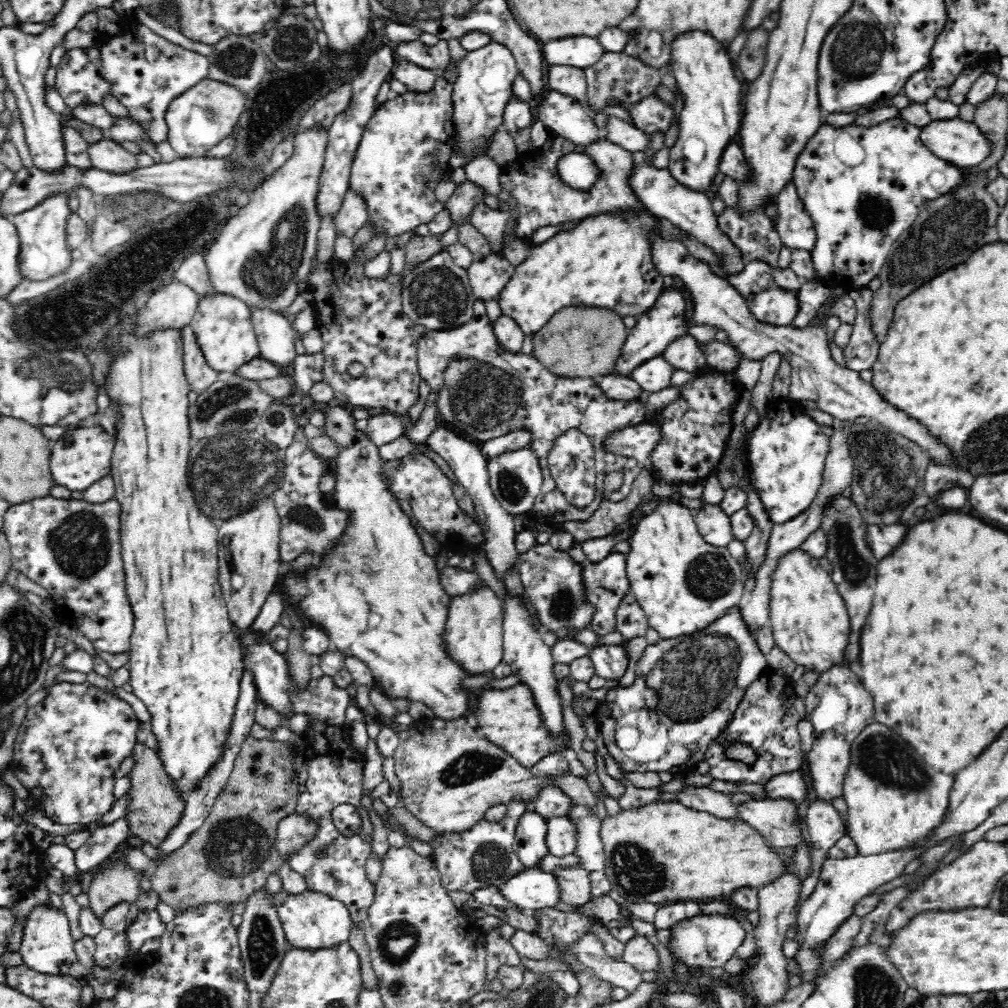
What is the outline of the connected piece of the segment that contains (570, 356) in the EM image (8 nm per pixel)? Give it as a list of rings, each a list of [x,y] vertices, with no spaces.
[[[564,305],[548,319],[540,330],[533,335],[533,353],[539,360],[560,375],[585,376],[597,378],[601,374],[614,373],[616,363],[623,354],[629,329],[624,324],[624,316],[611,308],[604,306]]]

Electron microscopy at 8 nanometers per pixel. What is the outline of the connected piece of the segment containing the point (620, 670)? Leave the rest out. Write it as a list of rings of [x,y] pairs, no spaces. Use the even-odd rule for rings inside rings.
[[[597,645],[589,649],[589,659],[595,674],[607,679],[620,678],[627,669],[628,659],[622,645]]]

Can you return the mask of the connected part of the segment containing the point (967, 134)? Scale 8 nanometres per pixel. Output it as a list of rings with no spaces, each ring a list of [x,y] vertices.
[[[959,116],[930,121],[920,127],[919,139],[934,156],[957,167],[978,165],[989,151],[987,140],[975,123]]]

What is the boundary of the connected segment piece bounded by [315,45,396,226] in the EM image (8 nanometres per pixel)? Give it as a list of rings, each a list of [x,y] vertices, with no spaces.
[[[387,45],[386,47],[382,48],[382,50],[373,53],[368,58],[368,62],[364,64],[362,72],[355,75],[354,82],[351,84],[351,95],[348,106],[344,109],[344,112],[341,112],[334,117],[334,120],[331,122],[330,126],[328,126],[326,129],[327,142],[325,144],[325,153],[320,167],[320,172],[317,176],[317,191],[315,196],[316,215],[318,215],[318,219],[320,219],[321,226],[322,221],[332,221],[332,223],[335,223],[336,218],[338,218],[340,215],[341,209],[344,205],[349,166],[353,159],[353,152],[356,150],[356,147],[360,142],[366,125],[368,122],[370,122],[370,119],[374,116],[374,112],[376,112],[379,106],[376,96],[378,96],[378,92],[380,92],[380,86],[382,86],[384,82],[391,79],[393,72],[392,64],[394,64],[395,59],[396,58],[393,56],[393,49],[391,45]]]

